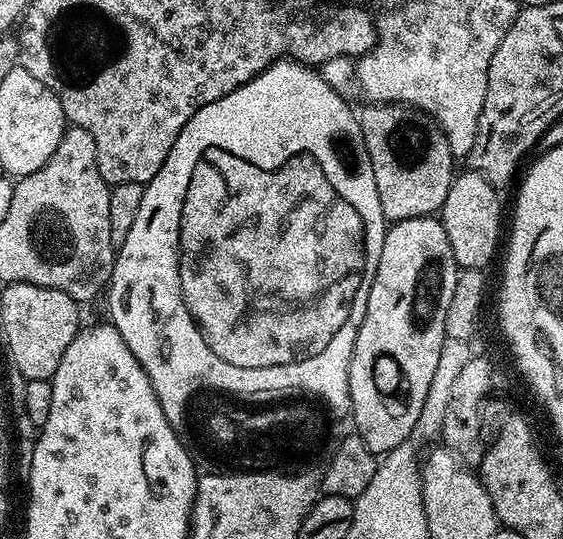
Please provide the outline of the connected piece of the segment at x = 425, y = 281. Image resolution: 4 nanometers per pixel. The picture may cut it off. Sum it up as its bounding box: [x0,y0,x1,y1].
[349,218,460,457]

